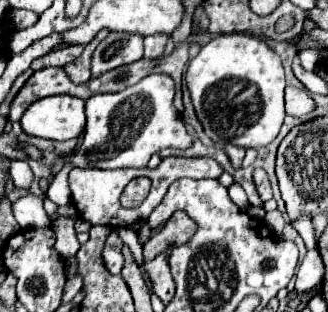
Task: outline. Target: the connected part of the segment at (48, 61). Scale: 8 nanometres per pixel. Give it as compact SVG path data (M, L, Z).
M66 47L66 49L60 49L60 51L54 51L54 53L48 53L40 59L36 59L32 63L32 69L38 71L38 69L44 69L44 67L64 67L68 63L72 63L80 53L82 53L84 47Z

